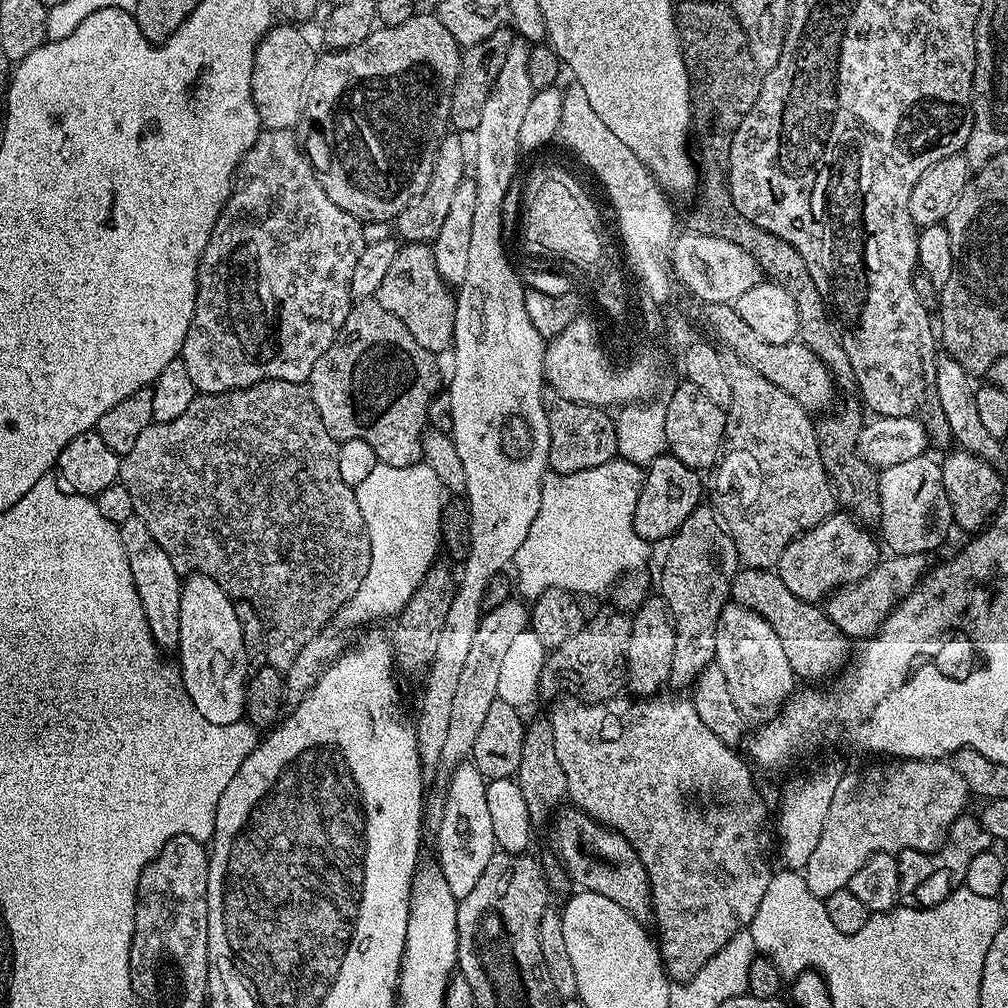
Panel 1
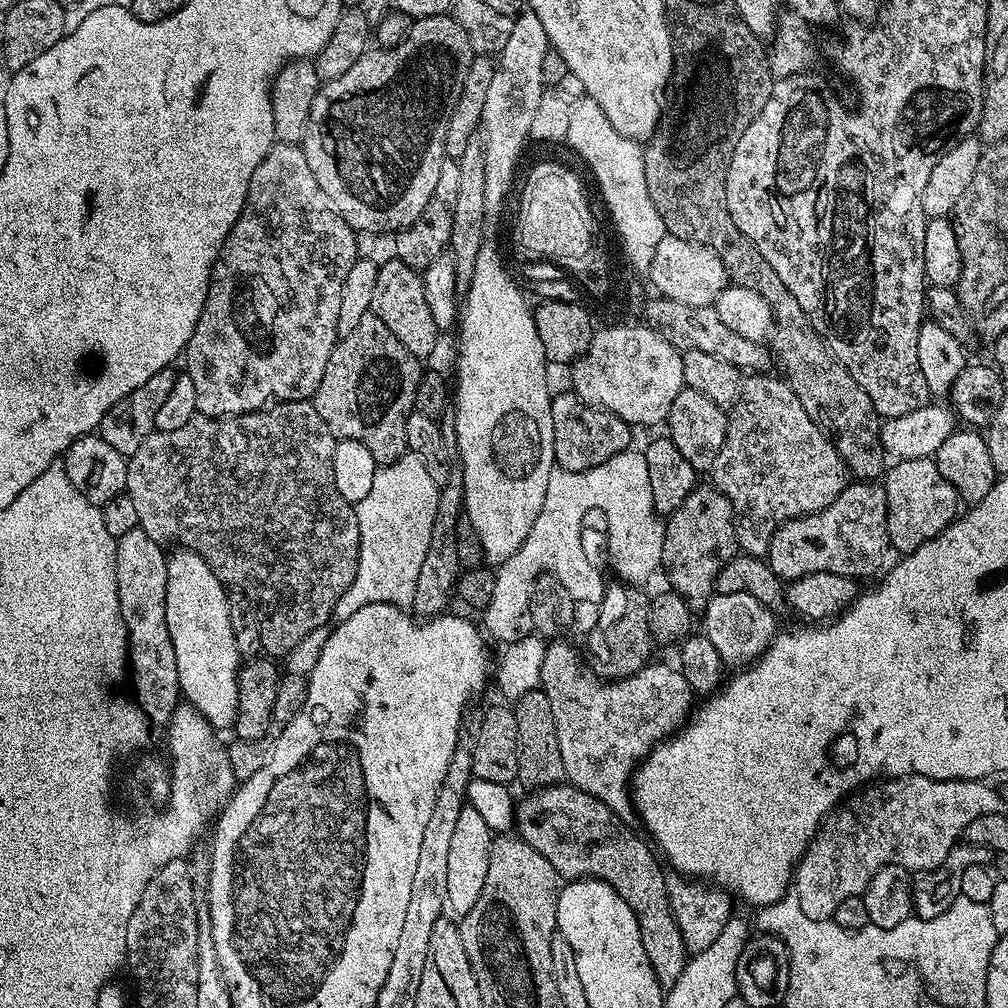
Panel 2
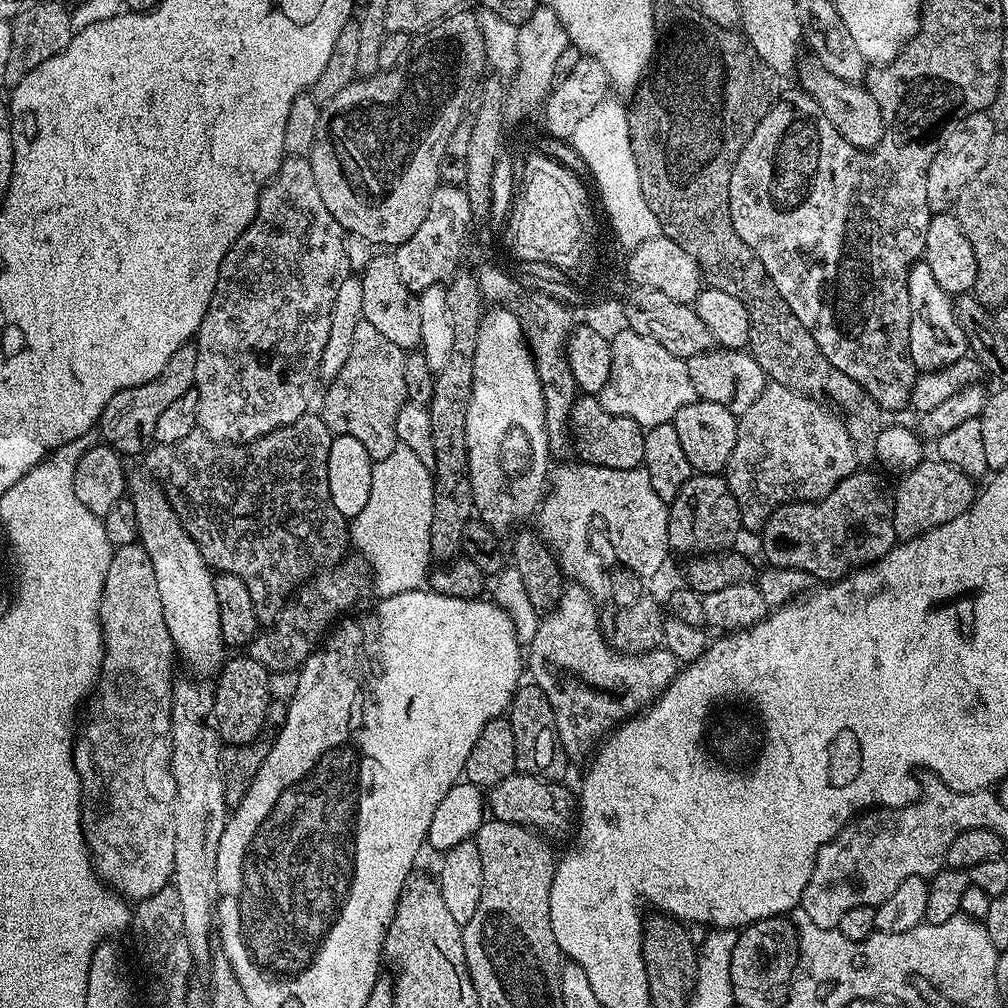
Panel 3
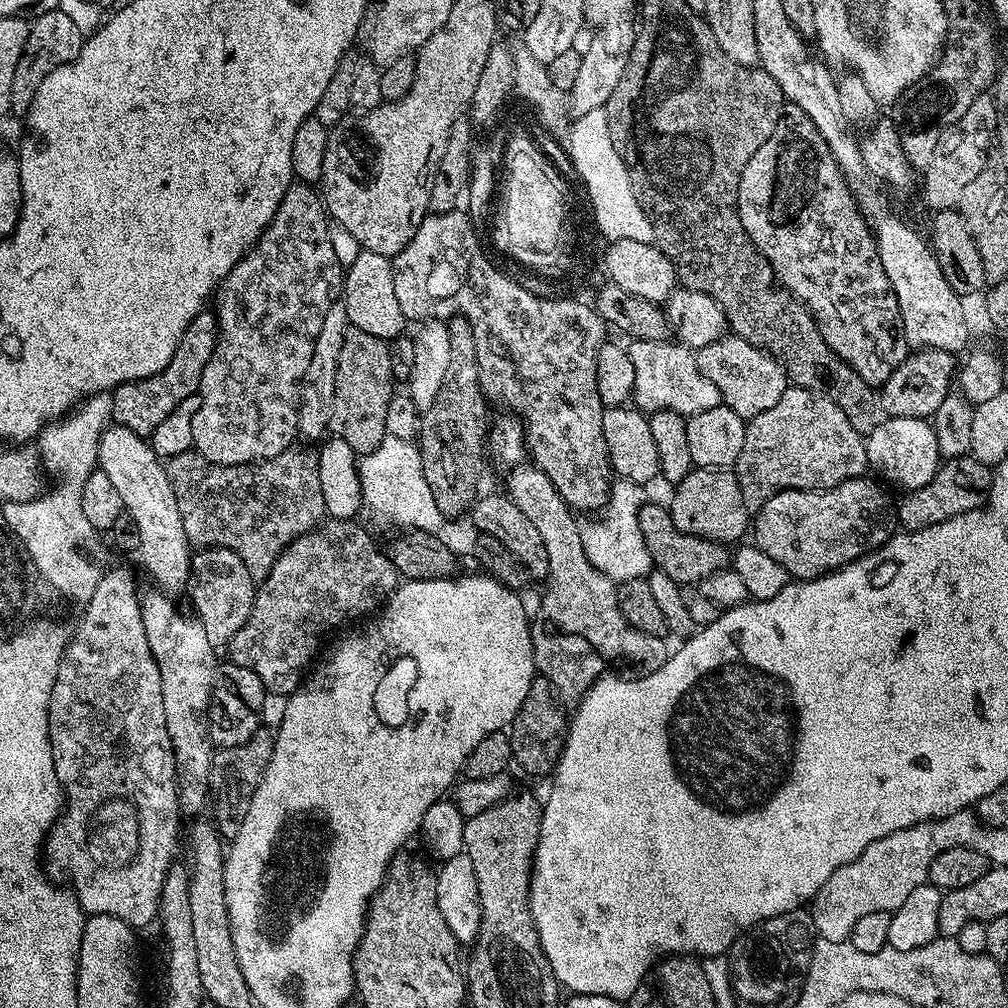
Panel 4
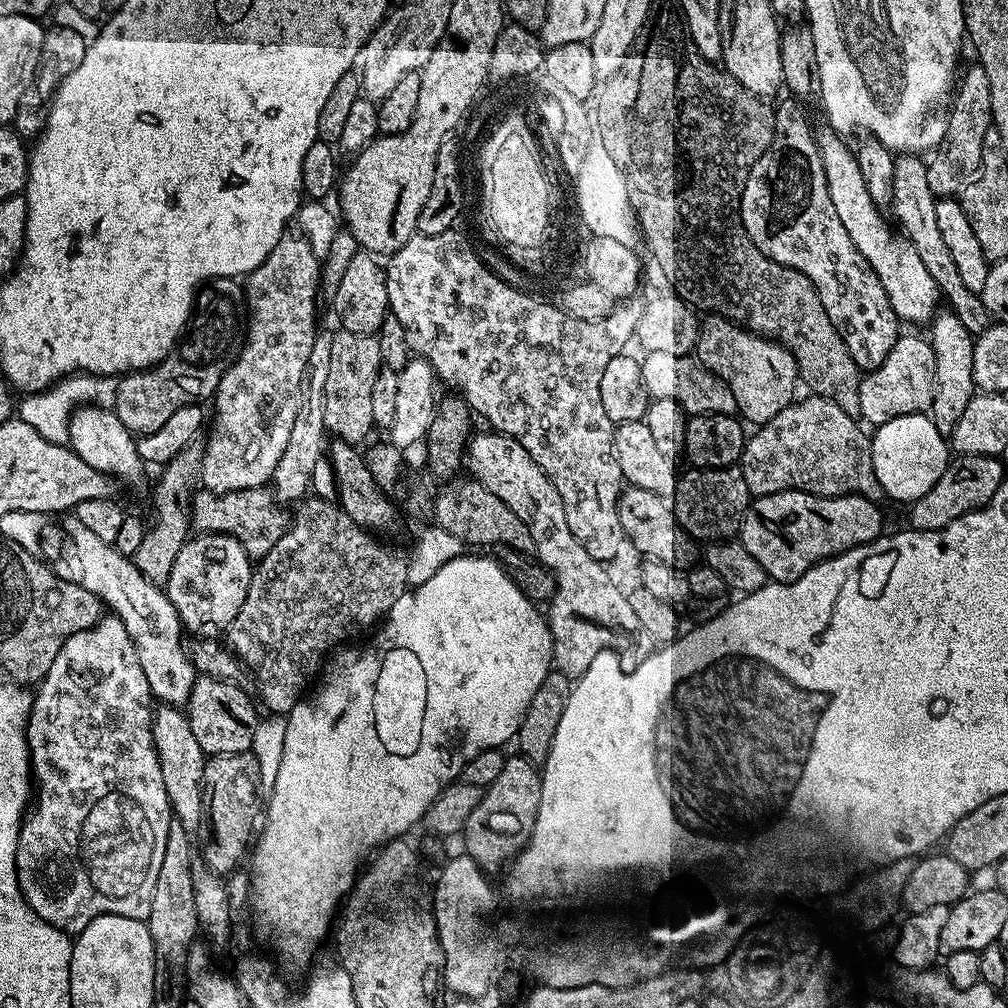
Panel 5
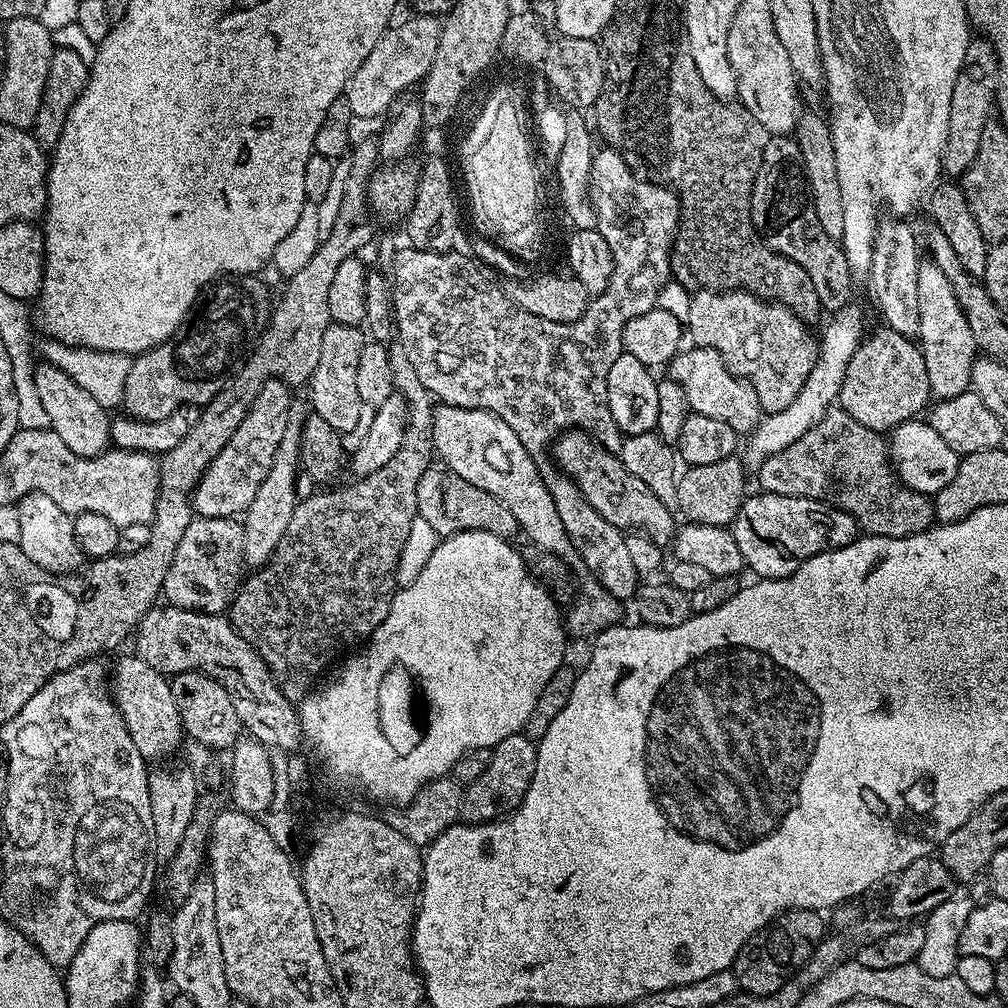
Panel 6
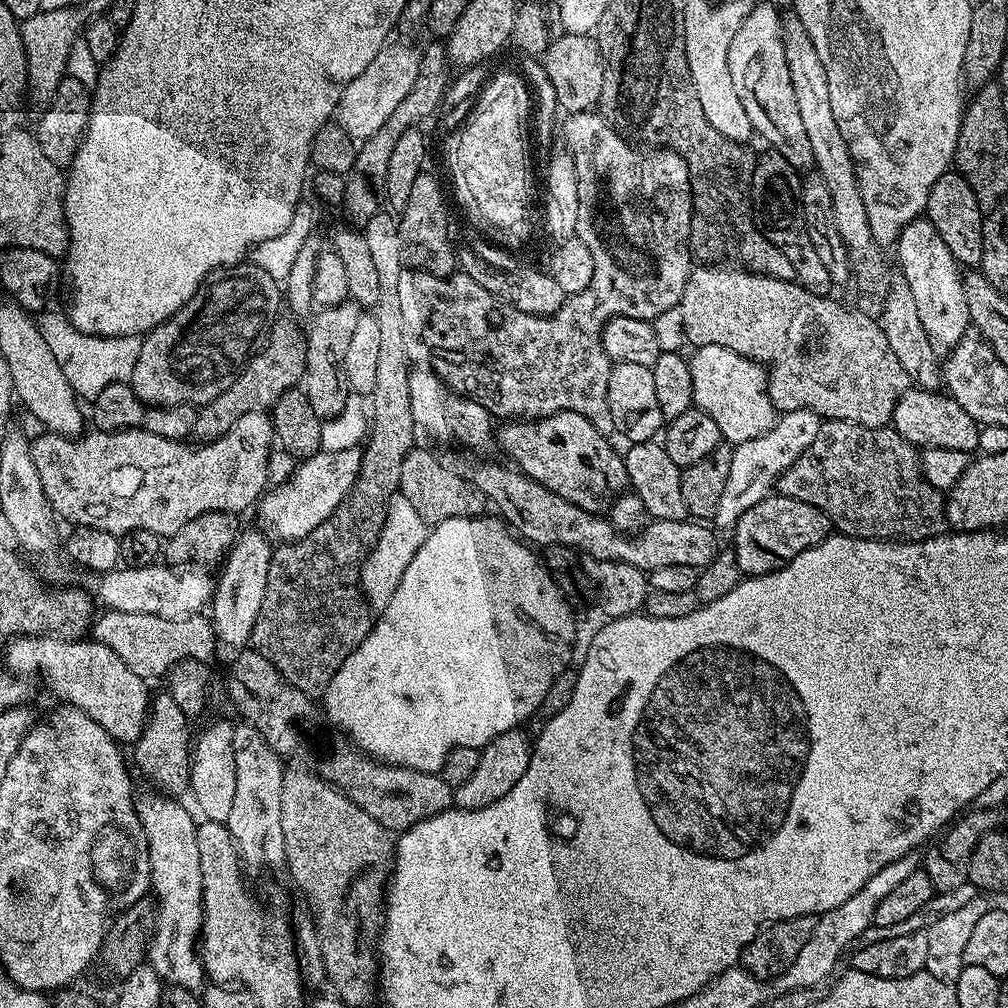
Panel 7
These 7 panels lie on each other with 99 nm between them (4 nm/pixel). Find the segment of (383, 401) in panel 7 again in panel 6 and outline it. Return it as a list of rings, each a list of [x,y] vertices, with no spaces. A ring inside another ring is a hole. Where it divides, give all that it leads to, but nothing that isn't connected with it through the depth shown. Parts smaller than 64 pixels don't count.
[[[399,347],[387,349],[387,371],[395,391],[408,404],[408,425],[404,427],[402,446],[398,452],[374,474],[359,477],[349,488],[341,492],[316,490],[312,496],[297,503],[290,518],[286,534],[278,542],[272,556],[261,568],[251,573],[252,577],[243,581],[230,605],[230,619],[236,632],[254,646],[254,650],[272,671],[272,677],[282,694],[292,703],[298,704],[315,685],[316,676],[323,677],[326,669],[337,659],[332,653],[332,602],[340,604],[344,618],[370,618],[370,622],[384,620],[397,591],[396,563],[400,561],[402,546],[410,532],[412,520],[418,515],[418,478],[433,463],[432,414],[433,397],[418,382],[410,358],[406,358]]]

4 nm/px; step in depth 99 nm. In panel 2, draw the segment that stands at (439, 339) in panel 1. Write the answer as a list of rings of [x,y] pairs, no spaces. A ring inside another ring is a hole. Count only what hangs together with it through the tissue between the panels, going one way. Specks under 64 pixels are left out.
[[[394,259],[380,265],[371,311],[382,318],[382,322],[386,322],[390,334],[394,334],[394,338],[398,338],[398,342],[402,342],[410,354],[425,358],[435,350],[438,329],[430,314],[430,305],[426,302],[424,278],[417,269],[406,266],[406,262]]]

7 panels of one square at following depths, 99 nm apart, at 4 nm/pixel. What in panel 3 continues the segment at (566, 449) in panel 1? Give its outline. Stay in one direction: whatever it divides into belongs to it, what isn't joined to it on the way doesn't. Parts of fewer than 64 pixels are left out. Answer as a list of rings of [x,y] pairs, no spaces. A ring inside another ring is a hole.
[[[584,394],[577,399],[575,406],[572,407],[572,414],[570,417],[570,436],[574,441],[574,448],[576,444],[576,452],[581,461],[585,464],[594,464],[598,467],[612,467],[614,470],[630,470],[631,468],[638,468],[644,462],[644,434],[645,429],[641,428],[638,422],[634,422],[634,418],[622,418],[618,414],[610,414],[610,410],[606,410],[600,405],[599,399],[592,394]]]

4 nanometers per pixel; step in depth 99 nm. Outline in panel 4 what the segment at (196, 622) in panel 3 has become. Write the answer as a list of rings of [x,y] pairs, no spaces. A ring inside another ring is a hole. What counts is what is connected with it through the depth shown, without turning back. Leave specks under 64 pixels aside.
[[[119,426],[104,429],[98,446],[99,471],[110,478],[122,497],[127,516],[138,525],[140,551],[138,559],[152,575],[157,589],[177,594],[189,587],[192,574],[193,549],[182,526],[182,514],[178,514],[178,498],[174,498],[174,486],[170,486],[167,467],[161,457],[154,454],[151,443],[145,437]]]

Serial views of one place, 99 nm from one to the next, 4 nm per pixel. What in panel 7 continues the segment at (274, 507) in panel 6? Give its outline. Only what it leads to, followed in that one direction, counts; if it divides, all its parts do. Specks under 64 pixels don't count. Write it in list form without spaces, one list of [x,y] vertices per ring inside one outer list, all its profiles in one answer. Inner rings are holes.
[[[260,530],[241,531],[236,537],[236,543],[228,549],[228,555],[222,561],[224,569],[220,572],[220,580],[218,576],[215,581],[210,601],[212,629],[216,631],[219,647],[223,651],[225,648],[231,654],[239,653],[251,641],[254,622],[262,610],[273,551],[273,541]]]

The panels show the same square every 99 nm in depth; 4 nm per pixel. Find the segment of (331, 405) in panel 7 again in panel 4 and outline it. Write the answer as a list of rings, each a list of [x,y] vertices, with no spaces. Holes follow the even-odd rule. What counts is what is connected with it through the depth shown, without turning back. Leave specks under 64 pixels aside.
[[[349,327],[342,354],[338,358],[338,374],[334,382],[332,417],[328,423],[331,435],[351,446],[357,457],[370,455],[386,435],[386,410],[394,398],[392,353],[383,340],[362,330]]]

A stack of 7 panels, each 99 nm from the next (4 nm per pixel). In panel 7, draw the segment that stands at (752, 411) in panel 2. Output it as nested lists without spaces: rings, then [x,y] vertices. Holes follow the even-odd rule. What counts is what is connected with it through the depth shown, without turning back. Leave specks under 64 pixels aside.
[[[824,420],[818,430],[818,438],[814,438],[814,442],[810,442],[808,449],[781,474],[778,481],[778,492],[779,495],[789,496],[798,502],[806,502],[810,506],[822,510],[822,514],[826,514],[826,518],[830,518],[833,529],[835,529],[839,535],[853,536],[859,540],[891,540],[893,542],[935,540],[945,531],[948,522],[946,510],[944,509],[945,493],[941,491],[941,489],[932,486],[930,482],[926,482],[926,478],[920,469],[920,452],[917,451],[913,444],[906,442],[906,438],[899,436],[896,433],[896,429],[891,426],[867,428],[861,424],[846,422],[845,420]]]

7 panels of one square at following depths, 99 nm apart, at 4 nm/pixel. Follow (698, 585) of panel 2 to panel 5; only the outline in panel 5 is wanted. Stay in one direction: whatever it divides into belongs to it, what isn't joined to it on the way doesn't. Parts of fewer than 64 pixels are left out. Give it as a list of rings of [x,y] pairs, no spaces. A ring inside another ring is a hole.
[[[739,466],[731,468],[697,468],[693,467],[679,477],[676,482],[674,507],[676,521],[689,536],[697,541],[720,542],[737,535],[744,511],[750,503],[750,493],[746,478],[742,478]]]

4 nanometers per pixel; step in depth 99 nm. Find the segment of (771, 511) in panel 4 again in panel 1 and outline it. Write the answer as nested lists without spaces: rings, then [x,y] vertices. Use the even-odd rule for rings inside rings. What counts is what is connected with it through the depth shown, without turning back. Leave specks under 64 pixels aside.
[[[837,510],[818,526],[794,538],[794,542],[790,542],[786,550],[782,550],[782,558],[776,564],[775,571],[779,572],[782,582],[786,582],[786,590],[790,590],[790,594],[803,600],[823,601],[836,589],[845,588],[848,584],[857,584],[880,563],[881,545],[877,537],[872,537],[868,532],[871,531],[855,516],[847,511]]]

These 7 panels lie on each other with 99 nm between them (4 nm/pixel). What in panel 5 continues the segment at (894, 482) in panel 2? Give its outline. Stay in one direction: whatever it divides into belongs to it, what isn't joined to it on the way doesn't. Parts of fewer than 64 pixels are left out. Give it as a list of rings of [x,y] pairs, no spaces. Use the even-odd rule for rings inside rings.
[[[957,455],[948,465],[948,469],[922,494],[922,498],[912,501],[911,527],[917,532],[933,532],[952,524],[959,516],[966,516],[975,508],[983,508],[999,492],[1000,483],[1006,478],[1006,472],[995,456]],[[957,459],[957,460],[956,460]]]

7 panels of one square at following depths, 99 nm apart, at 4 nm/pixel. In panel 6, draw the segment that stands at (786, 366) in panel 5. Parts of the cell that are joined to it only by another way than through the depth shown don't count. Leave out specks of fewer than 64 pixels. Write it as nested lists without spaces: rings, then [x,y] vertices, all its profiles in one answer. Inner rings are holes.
[[[743,290],[734,292],[693,292],[688,304],[686,332],[692,335],[691,343],[698,348],[713,348],[727,368],[745,381],[760,403],[761,413],[781,412],[798,398],[798,390],[806,382],[810,370],[814,370],[818,340],[805,321],[800,320],[787,306],[771,300],[763,300]]]

